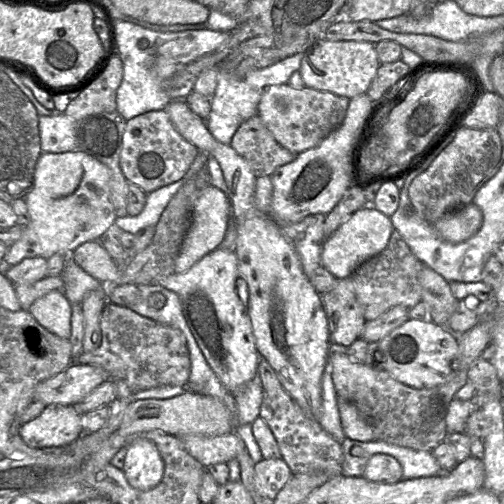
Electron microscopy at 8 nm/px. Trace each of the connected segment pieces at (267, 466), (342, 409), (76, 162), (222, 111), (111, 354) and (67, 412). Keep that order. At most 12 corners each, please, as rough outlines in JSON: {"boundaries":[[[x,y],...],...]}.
{"boundaries":[[[283,458],[255,464],[260,496],[274,500],[293,473]],[[337,398],[346,437],[376,440],[356,404]],[[42,153],[11,267],[100,241],[117,218],[108,167]],[[304,53],[238,77],[219,67],[206,125],[230,145],[264,90],[288,83]],[[112,303],[73,363],[135,390],[187,387],[179,329]],[[47,405],[19,428],[32,448],[63,447],[82,435],[72,405]]]}

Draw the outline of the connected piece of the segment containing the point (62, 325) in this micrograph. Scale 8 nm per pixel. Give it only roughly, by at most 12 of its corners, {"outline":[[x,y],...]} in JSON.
{"outline":[[51,291],[28,312],[53,334],[70,338],[72,304]]}

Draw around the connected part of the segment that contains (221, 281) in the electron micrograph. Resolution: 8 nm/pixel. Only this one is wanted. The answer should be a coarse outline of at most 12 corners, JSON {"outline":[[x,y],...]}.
{"outline":[[234,251],[159,285],[233,394],[258,375]]}

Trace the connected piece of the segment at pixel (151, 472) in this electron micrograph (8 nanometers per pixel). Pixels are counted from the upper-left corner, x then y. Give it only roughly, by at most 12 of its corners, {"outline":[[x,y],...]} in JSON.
{"outline":[[139,436],[127,445],[122,470],[133,488],[161,482],[164,461]]}

